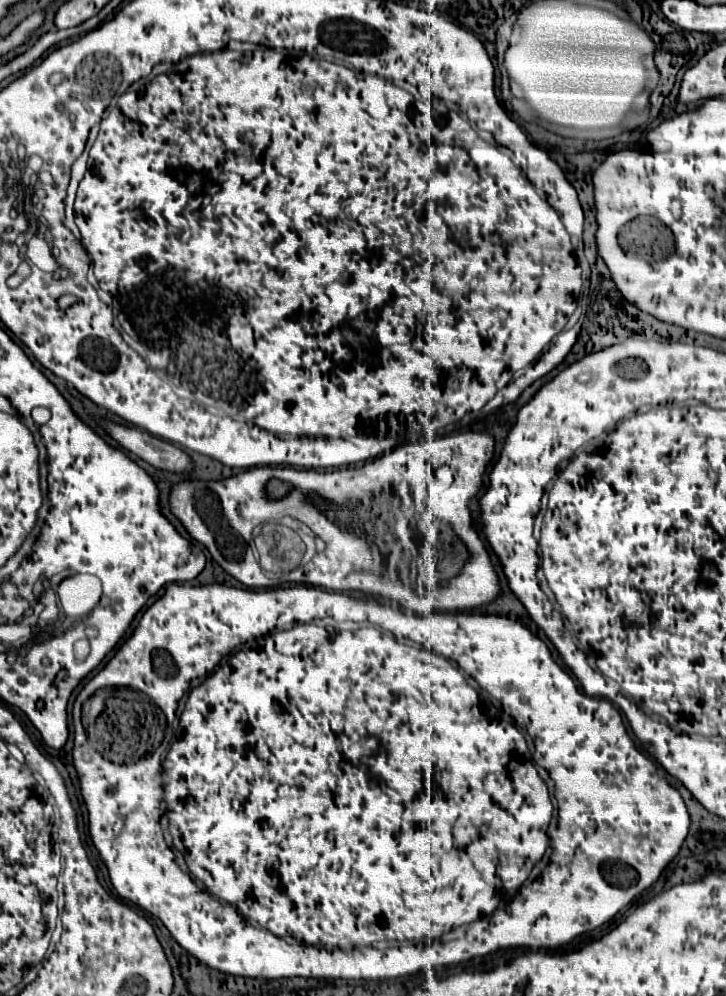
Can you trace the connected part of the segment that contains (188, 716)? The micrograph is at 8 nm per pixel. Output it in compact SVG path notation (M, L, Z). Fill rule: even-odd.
M170 584L170 586L168 586L168 588L166 588L166 592L164 592L164 596L162 596L162 598L158 598L158 600L156 600L156 602L154 602L154 604L152 604L152 606L150 606L150 608L148 608L148 610L146 610L146 612L144 612L144 614L142 614L142 618L140 618L140 622L138 622L138 626L136 626L136 630L134 630L134 632L132 632L132 636L130 636L130 638L128 638L128 640L126 640L126 642L122 642L122 646L120 646L120 648L118 648L118 652L116 652L116 654L114 654L114 656L112 656L112 658L110 658L110 662L108 662L108 664L106 664L106 666L104 666L104 668L102 668L102 670L100 670L100 672L98 672L98 674L96 674L96 676L94 676L94 678L92 678L92 680L88 680L88 682L86 682L86 686L84 686L84 688L82 688L82 692L80 692L80 694L78 694L78 698L76 698L76 702L74 702L74 710L72 710L72 722L74 722L74 734L76 734L76 736L74 736L74 750L72 750L72 762L74 762L74 768L76 768L76 772L78 772L78 778L80 778L80 794L82 794L82 798L84 798L84 804L86 804L86 808L88 808L88 828L90 828L90 838L92 838L92 842L94 842L94 846L96 846L96 850L98 850L98 852L100 852L100 858L102 858L102 862L104 862L104 864L106 864L106 868L108 868L108 874L110 874L110 882L112 882L112 886L114 886L114 888L116 888L116 892L118 892L118 894L120 894L120 898L124 898L124 900L130 900L130 902L132 902L132 904L136 904L136 906L140 906L140 908L142 908L142 910L146 910L146 912L150 912L150 914L154 914L154 916L156 916L156 918L160 918L160 920L162 920L162 924L164 924L164 926L166 926L166 928L168 928L168 930L170 930L170 934L172 934L172 936L176 936L176 942L178 942L178 944L180 944L180 946L182 946L182 948L184 948L184 950L186 950L186 952L190 952L190 954L192 954L192 956L194 956L194 958L198 958L198 962L202 962L202 964L206 964L206 966L208 966L208 968L214 968L214 970L220 970L220 972L224 972L224 974L232 974L232 976L244 976L244 978L266 978L266 980L276 980L276 978L292 978L292 976L302 976L302 978L352 978L352 980L388 980L388 978L400 978L400 976L408 976L408 974L416 974L416 972L420 972L420 970L426 970L426 968L430 968L430 966L448 966L448 964L460 964L460 962L466 962L466 960L472 960L472 958L476 958L476 956L486 956L486 954L492 954L492 952L498 952L498 950L504 950L504 948L516 948L516 946L526 946L526 948L530 948L530 949L540 949L540 948L550 948L550 949L557 949L557 948L558 948L558 946L562 946L562 944L566 944L566 942L570 942L570 940L572 940L572 938L576 938L576 936L578 936L578 934L584 934L584 932L590 932L590 930L594 930L594 928L598 928L598 926L602 926L602 925L604 925L604 924L607 924L607 923L609 923L609 922L611 922L611 921L612 921L612 920L613 920L613 919L614 919L614 918L615 918L615 916L616 916L616 915L618 915L618 913L619 913L619 912L620 912L620 910L622 910L622 908L624 908L624 906L628 906L628 904L630 904L630 902L632 902L632 900L635 900L635 899L636 899L636 898L637 898L637 896L638 896L638 895L639 895L639 894L641 894L641 893L642 893L642 892L644 892L644 890L646 890L646 888L648 888L648 886L652 886L652 884L654 884L654 882L656 882L656 880L658 880L658 876L660 876L660 874L662 874L662 870L664 870L664 868L666 868L666 866L668 866L668 864L670 864L670 862L672 862L672 858L674 858L674 856L676 856L676 854L678 854L678 852L680 852L680 848L682 848L682 842L684 842L684 840L686 840L686 836L688 836L688 828L690 828L690 816L688 816L688 810L686 810L686 806L684 806L684 800L682 800L682 796L680 796L680 794L678 794L678 790L674 790L674 788L672 788L672 786L670 786L670 784L668 784L668 782L666 782L666 780L664 780L664 778L662 778L662 776L658 776L658 772L656 772L656 764L654 764L654 760L652 760L652 758L650 758L650 756L648 756L648 754L642 754L642 750L638 750L638 748L636 748L636 744L634 744L634 742L632 742L632 738L630 738L630 736L628 736L628 732L626 732L626 726L624 726L624 722L622 722L622 716L620 716L620 712L618 712L618 710L616 710L616 708L614 708L614 706L612 706L612 704L610 704L610 702L608 702L608 700L600 700L600 698L590 698L590 696L586 696L586 694L584 694L584 692L582 692L582 690L578 690L578 686L576 686L576 682L574 682L574 680L572 680L572 676L570 676L570 674L568 674L568 672L566 672L566 670L562 670L562 666L560 666L560 664L558 664L558 662L556 662L556 660L554 660L554 658L552 658L552 654L550 654L550 650L548 650L548 646L546 646L546 644L544 644L544 642L542 642L542 640L540 640L540 638L538 638L538 636L534 636L534 634L532 634L532 632L530 632L530 630L528 630L528 628L524 628L524 626L522 626L522 624L520 624L520 622L518 622L518 620L510 620L510 618L506 618L506 616L498 616L498 614L478 614L478 612L462 612L462 614L450 614L450 612L436 612L436 614L432 614L432 616L424 616L424 614L412 614L412 612L410 612L410 616L406 616L406 614L404 614L404 612L402 612L402 610L400 610L400 608L398 608L398 606L396 606L396 604L384 604L384 602L380 602L380 600L376 600L376 598L352 598L352 596L350 596L350 594L344 594L344 592L330 592L330 590L322 590L322 588L314 588L314 586L302 586L302 584L300 584L300 586L286 586L286 588L270 588L270 590L246 590L246 588L232 588L232 586L224 586L224 584L208 584L208 586L182 586L182 584ZM324 616L332 616L332 618L334 618L334 620L354 620L354 622L366 622L366 620L368 620L368 622L370 622L370 624L380 624L380 626L382 626L382 628L386 628L386 630L390 630L390 632L392 632L392 634L394 634L394 636L396 636L396 638L398 638L398 640L402 640L402 638L408 638L408 640L416 640L416 642L418 642L418 644L422 644L422 646L426 646L426 648L430 648L430 650L432 650L432 652L430 652L430 650L422 650L422 646L418 646L418 644L414 644L414 646L408 646L408 644L400 644L400 642L396 642L396 640L394 640L394 638L390 638L390 636L386 636L386 634L382 634L382 632L380 632L380 630L378 630L378 628L374 628L374 626L372 626L372 628L358 628L358 630L344 630L344 632L330 632L330 630L326 630L326 628L320 628L320 626L316 626L316 624L312 624L312 620L316 620L316 618L324 618ZM290 662L294 662L294 666L298 666L298 670L290 670ZM462 672L466 672L466 674L470 674L470 676L472 676L472 678L474 678L474 680L476 680L476 682L478 682L478 684L480 684L480 686L482 686L482 688L484 688L484 690L482 690L482 688L480 688L480 690L478 690L478 688L472 688L472 686L470 686L470 684L468 684L468 680L466 680L466 676L464 676L464 674L462 674ZM106 686L130 686L130 688L134 688L134 690L142 690L142 692L144 692L144 694L148 694L148 696L150 696L150 698L154 698L154 702L158 702L158 706L160 706L160 710L162 710L162 712L164 712L164 714L166 714L166 718L168 718L168 720L174 720L174 712L176 712L176 715L177 715L177 719L176 719L176 720L175 720L175 721L174 721L174 723L173 723L173 725L172 725L172 727L173 727L173 729L174 729L174 733L175 733L175 734L176 734L176 738L174 738L174 742L172 742L172 746L170 746L170 750L168 750L168 754L166 754L166 758L164 758L164 754L165 754L165 753L166 753L166 746L168 746L168 747L169 747L169 745L170 745L170 744L171 744L171 741L172 741L172 739L173 739L173 734L172 734L172 733L170 733L170 734L168 734L168 735L167 735L167 736L166 736L166 739L165 739L165 741L168 741L168 744L167 744L167 742L165 742L165 743L162 743L162 744L161 744L161 745L160 745L160 746L159 746L159 747L158 747L158 748L157 748L157 749L155 749L155 752L153 752L153 753L152 753L152 754L150 754L150 755L149 755L149 756L142 756L142 758L139 758L139 759L138 759L138 760L136 760L136 762L133 762L133 763L132 763L132 764L115 764L115 763L113 763L113 762L110 762L110 761L108 761L108 760L104 760L104 758L102 758L102 756L100 756L100 754L98 754L98 752L96 752L96 750L94 750L94 748L90 748L90 746L88 746L88 742L86 742L86 732L84 732L84 728L82 728L82 722L80 722L80 708L82 708L82 702L84 702L84 700L88 700L88 698L90 698L90 696L92 696L92 694L94 694L94 692L96 692L96 690L98 690L98 688L106 688ZM188 686L190 686L190 689L189 689L189 691L188 691L188 693L187 693L187 694L188 694L188 698L186 698L186 706L184 706L184 712L183 712L183 708L178 708L178 700L180 700L180 698L182 698L182 696L184 696L184 692L186 692L186 690L188 690ZM502 706L504 706L504 710L506 710L506 712L508 712L508 714L510 714L510 716L512 716L512 720L514 720L514 722L518 722L518 724L522 724L522 726L524 726L524 728L526 728L526 732L528 732L528 734L530 734L530 736L532 736L532 740L534 740L534 747L535 747L535 751L534 751L534 755L533 755L533 761L534 761L534 762L535 762L535 763L536 763L536 764L537 764L537 765L539 765L539 766L541 766L541 767L542 767L542 768L544 768L544 769L545 769L545 770L548 770L548 772L550 772L550 776L552 776L552 780L553 780L553 781L554 781L554 783L555 783L555 792L554 792L554 796L556 796L556 798L558 798L558 826L556 826L556 828L554 828L554 830L552 830L552 832L548 832L548 834L546 834L546 830L548 830L548 824L550 824L550 820L552 820L552 812L554 812L554 806L552 806L552 800L550 800L550 794L548 794L548 786L546 786L546 782L544 782L544 780L542 780L542 778L540 778L540 774L538 774L538 770L536 770L536 766L534 766L534 762L532 762L532 754L530 754L530 748L528 748L528 744L526 744L526 738L524 738L524 734L522 734L522 732L520 732L520 730L518 730L518 728L516 728L516 726L514 726L514 722L510 722L510 718L506 718L506 714L504 714L504 710L502 710ZM362 712L366 712L366 714L368 714L368 718L370 718L370 724L374 724L374 734L362 734L362 732L360 732L360 714L362 714ZM160 804L162 804L162 805L161 805L161 806L162 806L162 808L163 808L163 809L164 809L164 808L165 808L165 807L166 807L166 810L164 810L164 814L166 814L166 818L168 818L168 830L170 830L170 836L172 836L172 846L174 846L174 848L176 848L176 850L178 850L178 852L184 852L184 860L186 860L186 866L188 866L188 870L190 870L190 874L192 874L192 878L194 878L194 880L196 880L196 882L198 882L198 884L202 884L202 888L204 888L204 890L202 890L202 888L200 888L200 886L198 886L198 884L196 884L196 882L194 882L194 880L192 880L192 878L190 878L190 876L188 876L188 874L184 874L184 872L182 872L182 870L180 870L180 868L178 868L178 866L176 866L176 862L174 862L174 854L172 854L172 850L170 850L170 848L168 848L168 844L166 844L166 842L164 842L164 838L162 838L162 830L160 830L160 824L158 824L158 818L160 818L160 814L162 814L162 808L160 808ZM548 848L552 848L552 856L550 856L550 860L548 860L548 864L546 864L546 866L544 866L544 870L542 870L542 876L540 876L540 878L536 878L536 880L532 880L532 882L528 882L528 884L524 884L524 882L526 882L526 880L528 880L528 876L530 876L530 872L532 872L532 868L534 868L534 866L536 866L536 864L538 864L538 862L540 862L540 860L542 860L542 858L544 858L544 854L546 854L546 850L548 850ZM380 942L412 942L412 944L404 944L404 946L398 946L398 948L396 948L396 946L394 946L394 948L384 948L384 946L382 946L382 944L380 944Z

